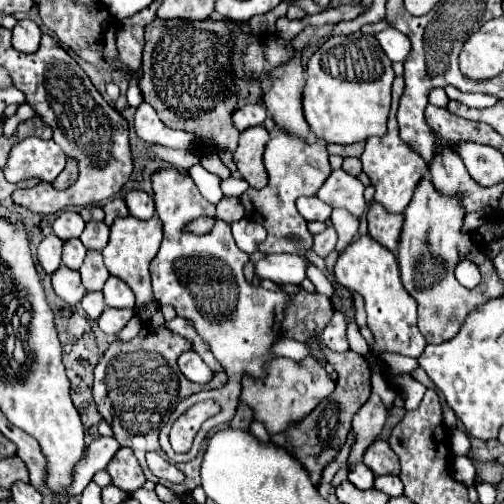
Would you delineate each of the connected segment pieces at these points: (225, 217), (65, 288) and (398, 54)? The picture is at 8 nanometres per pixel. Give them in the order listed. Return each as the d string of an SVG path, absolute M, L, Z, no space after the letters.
M224 197L224 199L216 205L216 209L218 209L216 217L222 219L222 221L228 221L228 223L238 221L238 219L244 217L244 209L242 209L238 197Z
M64 265L52 275L52 285L54 285L56 295L62 297L68 305L76 305L86 295L86 289L80 281L80 273Z
M388 27L388 29L380 31L380 33L376 33L374 37L378 39L378 43L382 45L384 53L386 53L392 61L400 61L400 63L402 63L402 61L408 57L408 53L410 53L410 41L408 41L408 37L402 35L398 29Z

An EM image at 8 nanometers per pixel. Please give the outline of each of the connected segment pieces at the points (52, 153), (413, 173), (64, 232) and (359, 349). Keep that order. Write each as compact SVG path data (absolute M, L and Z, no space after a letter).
M28 137L18 143L8 157L4 177L10 183L18 183L28 177L40 177L42 181L54 181L66 165L64 151L56 141Z
M398 75L394 79L394 87L392 87L392 109L390 109L390 117L388 117L388 133L384 137L370 137L366 141L366 149L360 157L362 171L370 177L372 185L376 187L374 199L392 213L402 213L406 209L406 205L410 203L410 199L414 195L416 185L428 173L428 165L424 165L424 159L418 153L414 153L408 145L404 145L398 135L396 111L398 111L402 91L404 91L404 77Z
M64 211L58 215L58 219L54 221L54 233L66 241L72 237L80 237L84 231L84 221L76 211Z
M348 317L348 341L350 341L350 349L352 351L356 351L356 353L360 353L360 355L366 355L368 351L370 351L370 347L368 347L368 343L364 341L364 337L360 335L360 331L358 331L358 325L356 323L352 323L352 319Z

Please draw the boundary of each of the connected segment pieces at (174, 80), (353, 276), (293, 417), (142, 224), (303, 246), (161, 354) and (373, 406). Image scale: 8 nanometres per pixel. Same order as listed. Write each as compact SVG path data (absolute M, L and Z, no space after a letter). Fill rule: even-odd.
M154 19L152 25L146 29L146 45L142 55L142 79L140 79L140 91L144 101L148 101L154 109L160 121L172 129L184 129L188 133L194 133L194 153L204 155L206 151L234 151L238 143L240 131L232 125L232 113L238 105L238 89L236 89L236 77L232 69L232 39L234 29L238 29L236 21L162 21Z
M368 233L360 235L338 257L334 273L342 287L352 289L364 297L364 305L368 313L368 329L376 339L374 353L394 351L400 355L418 357L424 351L426 341L416 327L416 301L406 293L400 281L398 261L388 249L378 245Z
M276 357L268 365L266 379L256 381L256 379L244 377L242 385L244 389L242 389L240 401L244 401L254 411L254 419L266 425L270 435L282 433L284 429L288 429L288 425L302 421L324 397L328 397L334 391L334 381L326 377L326 371L316 357L306 357L304 361Z
M132 215L118 217L110 227L110 241L102 249L104 263L106 263L106 269L110 271L110 275L116 275L118 279L122 279L134 291L136 305L144 305L144 303L152 301L148 265L156 257L160 241L162 241L162 225L160 225L158 217L152 217L148 221L136 219Z
M278 133L266 145L264 167L268 171L268 185L260 191L248 189L240 195L240 201L244 205L246 205L246 201L252 203L258 221L268 231L268 237L266 237L264 243L258 245L258 251L264 253L264 255L268 255L268 253L296 253L296 255L304 257L304 261L306 261L306 251L312 249L314 237L310 235L304 217L296 211L294 201L300 195L316 195L316 191L324 185L324 181L332 173L330 163L328 163L326 141L324 139L304 141L304 139L298 139L298 137L286 135L286 133ZM290 233L298 235L302 239L302 243L298 243L298 245L290 243L286 239Z
M160 325L154 329L148 329L144 337L138 335L132 341L116 339L108 347L108 351L100 357L94 369L94 401L98 405L102 419L112 427L118 443L130 447L136 453L146 479L156 483L158 479L152 479L152 473L146 467L144 455L148 451L160 451L160 445L158 445L160 425L168 419L172 409L182 399L210 387L212 389L222 387L228 379L226 373L214 373L210 383L204 383L204 385L190 383L176 365L176 359L180 357L180 353L188 349L190 349L190 343L184 337L170 333L164 325ZM176 389L178 389L178 397L176 397Z
M372 393L370 399L360 407L360 411L356 413L356 417L352 421L354 445L350 449L348 467L356 465L362 459L368 445L380 435L386 417L388 417L388 413L386 413L386 409L382 405L382 399L376 393Z

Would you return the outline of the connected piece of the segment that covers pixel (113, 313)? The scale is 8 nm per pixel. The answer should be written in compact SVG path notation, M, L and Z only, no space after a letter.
M106 307L104 313L98 319L98 325L100 325L100 329L104 333L118 335L132 317L134 317L134 309L112 309L112 307Z

